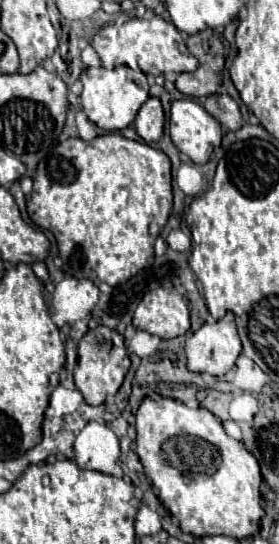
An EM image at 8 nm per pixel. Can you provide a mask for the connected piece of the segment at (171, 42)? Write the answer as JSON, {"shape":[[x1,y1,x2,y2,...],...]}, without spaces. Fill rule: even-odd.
{"shape":[[162,17,130,19,128,23,122,23,122,25,110,23,94,35,92,47,100,55,101,64,106,69,127,65,134,70,141,70,158,77,158,75,164,75,168,71,184,73,184,71,194,71,198,67,196,57,188,53,186,43,180,37,178,29,170,21,164,21]]}

